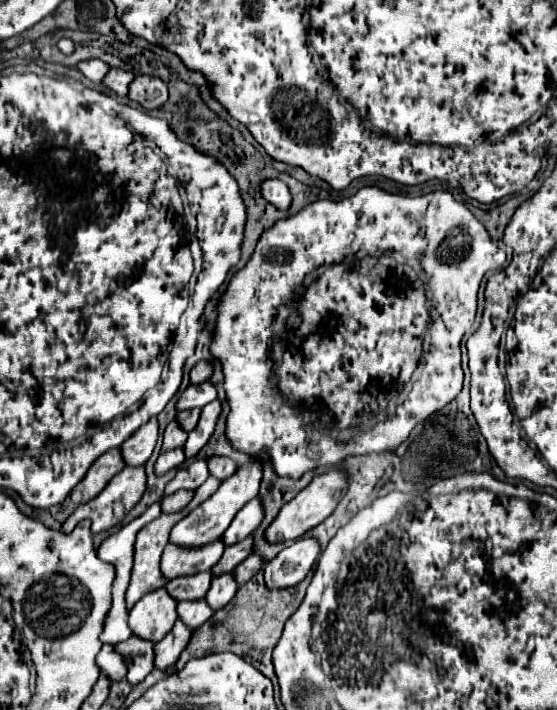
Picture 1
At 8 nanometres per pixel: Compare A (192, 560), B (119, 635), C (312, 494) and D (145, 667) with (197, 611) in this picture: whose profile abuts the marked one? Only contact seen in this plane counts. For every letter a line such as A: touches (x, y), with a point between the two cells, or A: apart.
A: apart
B: apart
C: apart
D: apart

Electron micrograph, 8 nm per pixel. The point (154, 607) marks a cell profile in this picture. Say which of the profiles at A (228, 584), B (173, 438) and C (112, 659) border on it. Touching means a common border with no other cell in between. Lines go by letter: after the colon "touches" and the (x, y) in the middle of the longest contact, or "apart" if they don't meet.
A: apart
B: apart
C: apart

